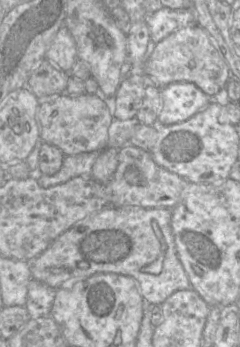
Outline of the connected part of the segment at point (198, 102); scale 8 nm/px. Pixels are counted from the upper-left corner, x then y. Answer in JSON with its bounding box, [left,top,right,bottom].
[160,82,215,126]

